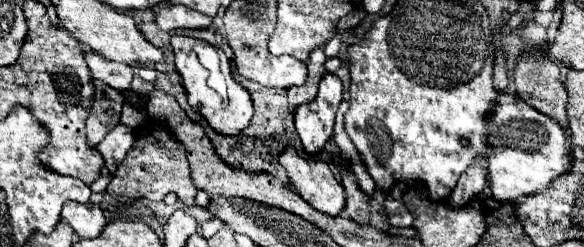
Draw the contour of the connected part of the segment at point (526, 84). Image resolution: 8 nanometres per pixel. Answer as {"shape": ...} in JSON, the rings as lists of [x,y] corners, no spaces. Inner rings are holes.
{"shape":[[[524,54],[514,70],[516,96],[526,104],[532,104],[538,112],[560,120],[568,128],[566,120],[566,88],[560,80],[560,68],[552,60],[534,60]]]}

